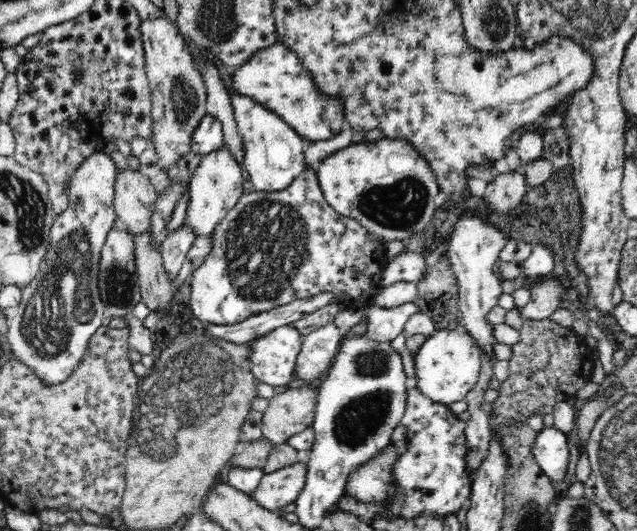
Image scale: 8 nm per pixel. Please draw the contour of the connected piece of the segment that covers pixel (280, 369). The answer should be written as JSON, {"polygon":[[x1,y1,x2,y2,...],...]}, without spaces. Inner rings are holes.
{"polygon":[[293,325,277,327,248,344,255,379,276,390,293,387,297,384,296,360,302,344,303,335]]}

